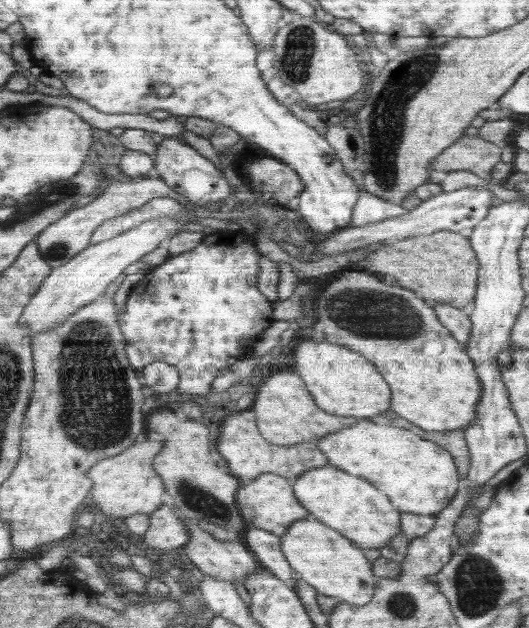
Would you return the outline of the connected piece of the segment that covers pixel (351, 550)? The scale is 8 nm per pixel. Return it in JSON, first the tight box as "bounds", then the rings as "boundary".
{"bounds":[280,515,379,606],"boundary":[[[308,515],[308,517],[290,524],[286,533],[280,538],[282,553],[291,568],[299,575],[300,579],[315,587],[317,593],[335,597],[341,602],[355,606],[366,605],[373,598],[375,583],[379,578],[373,574],[371,563],[364,555],[363,548],[346,539],[339,531],[324,525],[312,515]]]}

